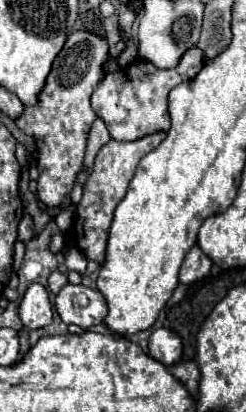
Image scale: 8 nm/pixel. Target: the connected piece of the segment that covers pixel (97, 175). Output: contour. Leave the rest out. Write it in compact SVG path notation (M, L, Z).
M155 132L155 134L143 136L139 140L133 140L133 142L111 140L95 156L93 172L87 176L87 180L83 184L83 200L77 206L77 214L79 216L75 220L77 244L85 252L85 256L89 260L95 260L97 264L103 264L103 260L105 260L105 248L107 248L109 224L113 220L113 210L119 204L119 200L123 200L123 196L127 192L127 186L129 186L131 178L135 176L135 170L137 170L137 164L141 162L141 158L145 154L153 152L165 140L165 136L167 136L165 132Z

